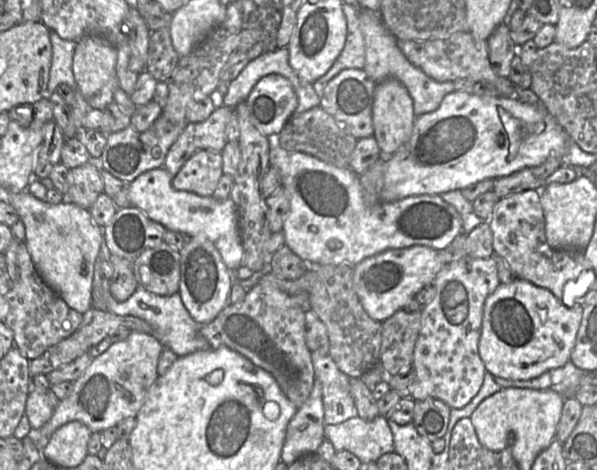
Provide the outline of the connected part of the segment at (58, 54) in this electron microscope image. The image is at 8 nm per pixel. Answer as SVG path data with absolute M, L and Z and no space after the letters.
M52 30L49 32L49 38L52 45L52 60L47 85L48 94L56 91L56 88L60 84L66 84L73 91L77 91L77 85L72 71L76 42L62 39Z

